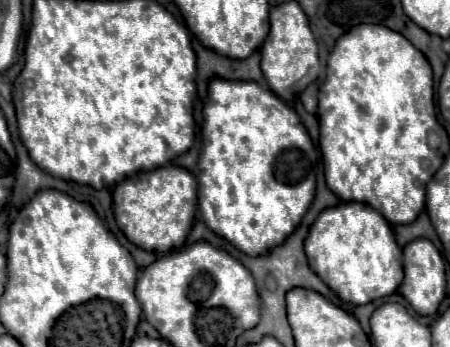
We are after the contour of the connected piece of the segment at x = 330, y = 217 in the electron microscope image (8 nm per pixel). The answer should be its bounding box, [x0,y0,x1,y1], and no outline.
[304,203,404,305]

